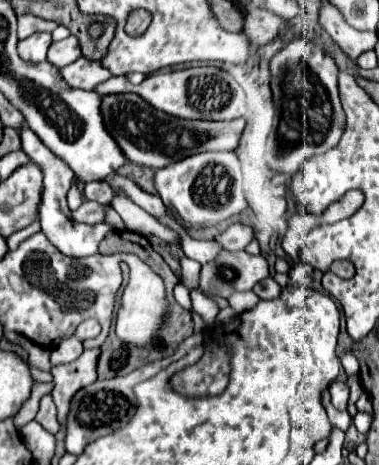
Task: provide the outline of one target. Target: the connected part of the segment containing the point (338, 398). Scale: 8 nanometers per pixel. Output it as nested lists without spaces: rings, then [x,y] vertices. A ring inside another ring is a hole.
[[[334,381],[328,391],[332,395],[332,405],[340,411],[346,411],[346,407],[348,407],[348,385],[344,381]]]

